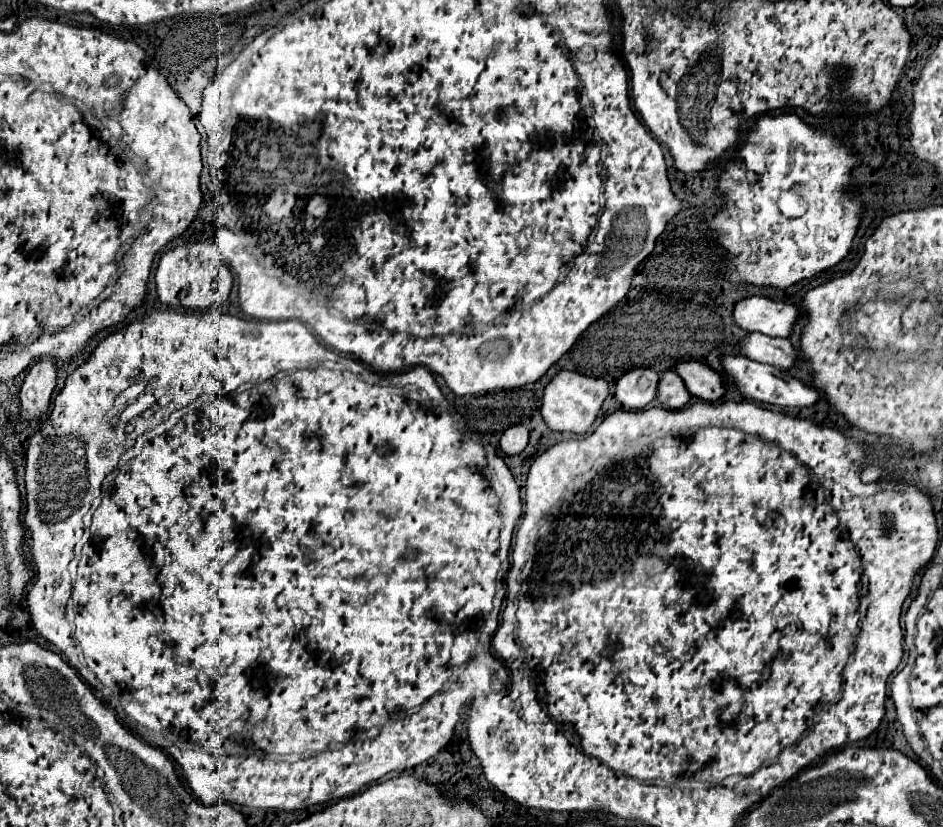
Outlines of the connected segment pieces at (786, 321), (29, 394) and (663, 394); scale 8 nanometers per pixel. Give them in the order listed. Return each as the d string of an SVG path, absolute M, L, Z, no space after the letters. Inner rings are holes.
M753 295L739 301L733 309L735 323L745 331L761 331L773 337L787 337L799 309L789 303L771 301L765 295Z
M43 357L37 363L33 363L19 393L23 421L33 421L45 415L55 383L57 383L57 367L51 357Z
M661 371L659 373L659 385L657 385L657 401L665 409L681 409L685 403L689 403L691 395L685 389L685 383L675 377L673 371Z

